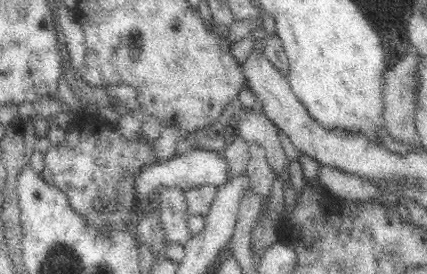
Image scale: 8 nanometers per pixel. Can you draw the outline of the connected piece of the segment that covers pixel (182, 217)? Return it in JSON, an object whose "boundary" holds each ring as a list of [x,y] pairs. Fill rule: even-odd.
{"boundary":[[[160,188],[157,190],[157,209],[161,230],[165,240],[185,244],[189,238],[187,227],[187,207],[185,207],[185,195],[178,188]]]}

